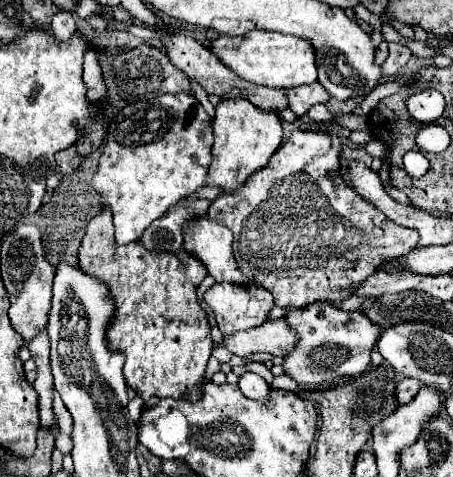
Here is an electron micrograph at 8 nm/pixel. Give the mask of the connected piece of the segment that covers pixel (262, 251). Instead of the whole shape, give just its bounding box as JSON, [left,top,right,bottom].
[207,130,417,308]

